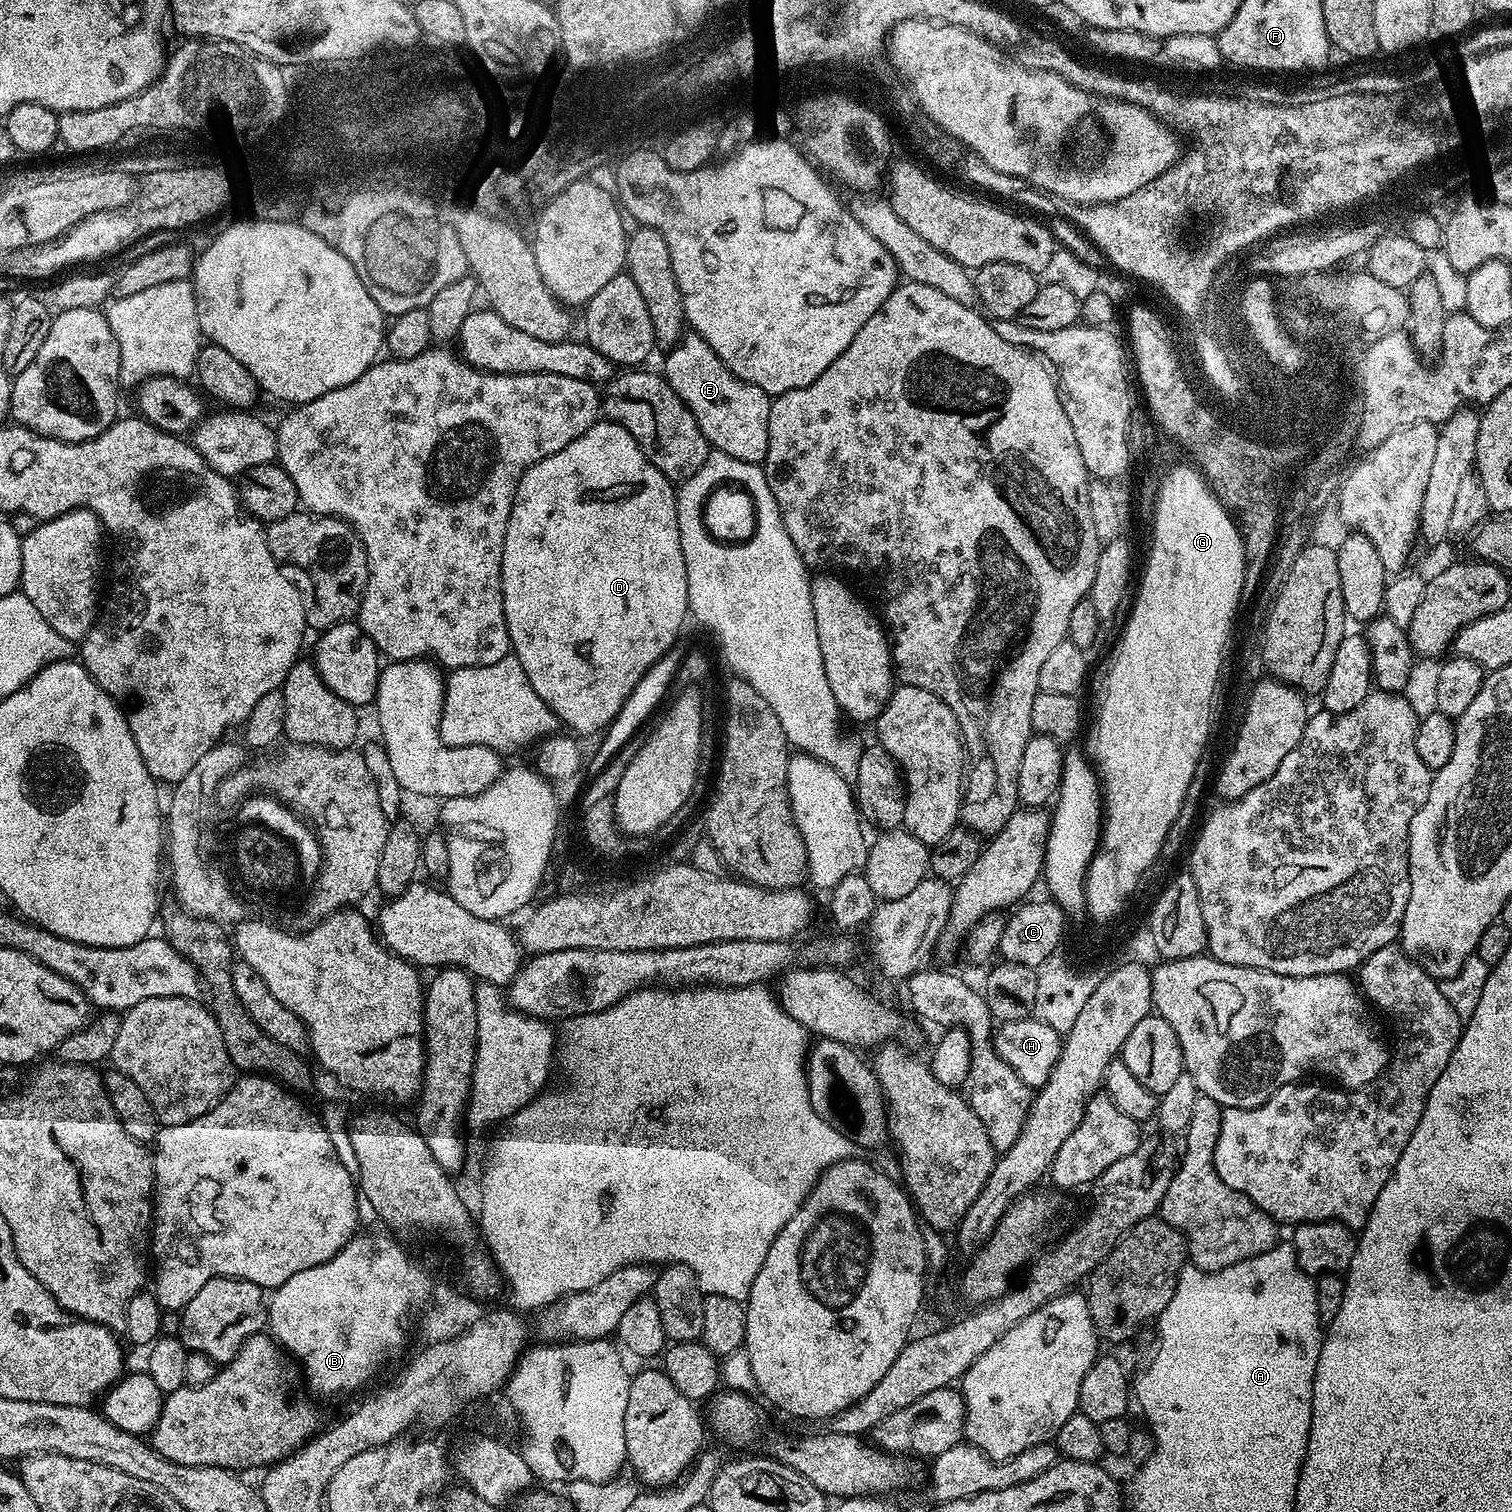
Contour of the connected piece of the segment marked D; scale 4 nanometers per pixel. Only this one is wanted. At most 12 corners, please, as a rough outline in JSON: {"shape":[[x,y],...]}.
{"shape":[[604,418],[516,487],[511,651],[603,733],[689,619],[676,488]]}

